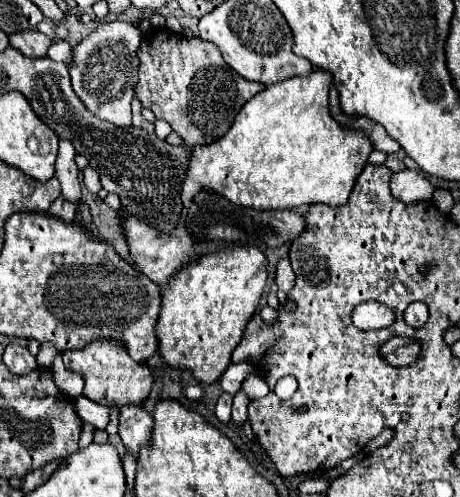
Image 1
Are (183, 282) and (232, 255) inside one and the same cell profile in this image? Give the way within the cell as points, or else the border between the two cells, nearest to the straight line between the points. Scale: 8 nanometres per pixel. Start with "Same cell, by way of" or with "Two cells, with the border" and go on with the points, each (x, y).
Same cell, by way of (182, 283), (189, 292), (199, 276)

